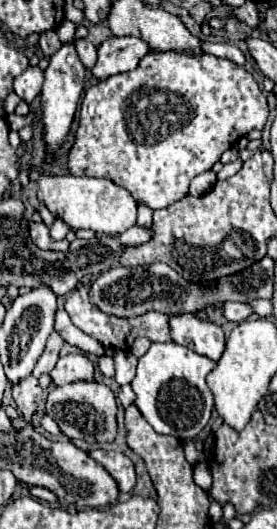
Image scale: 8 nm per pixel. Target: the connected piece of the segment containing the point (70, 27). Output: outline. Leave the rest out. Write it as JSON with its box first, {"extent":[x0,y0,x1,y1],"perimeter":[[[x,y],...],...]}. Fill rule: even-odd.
{"extent":[56,21,76,43],"perimeter":[[[64,21],[58,29],[56,29],[56,35],[60,37],[62,43],[72,43],[74,41],[74,33],[76,33],[76,25],[72,21]]]}

